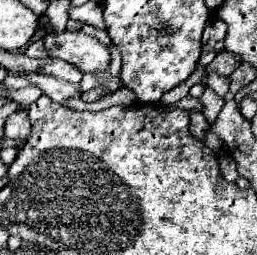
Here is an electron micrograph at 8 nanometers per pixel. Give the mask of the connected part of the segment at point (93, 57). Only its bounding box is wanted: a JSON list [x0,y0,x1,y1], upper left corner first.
[45,32,109,72]

